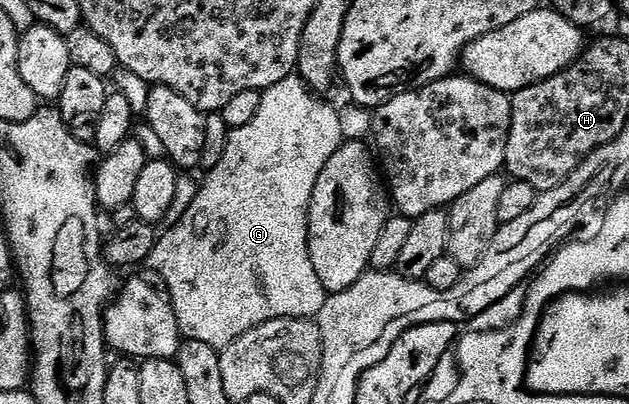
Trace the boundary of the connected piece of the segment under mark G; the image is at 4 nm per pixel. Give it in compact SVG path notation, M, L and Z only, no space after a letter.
M296 76L287 80L279 80L271 88L263 91L259 100L259 108L255 111L255 117L243 128L235 128L229 131L229 139L225 145L223 156L219 164L215 164L213 170L204 176L205 183L197 190L193 203L181 214L181 219L170 228L166 234L162 233L157 239L155 248L151 252L148 265L165 281L164 289L167 297L173 303L173 311L177 317L177 323L181 326L182 335L199 340L203 344L213 346L219 352L224 350L239 336L259 328L259 324L267 324L276 318L307 318L316 319L325 309L327 297L323 284L319 284L319 276L315 272L315 264L311 264L311 252L309 251L309 205L311 196L315 192L315 184L319 180L319 172L335 156L335 152L346 141L345 126L337 115L333 106L325 103L324 97L318 96L309 89L309 85L302 78Z

